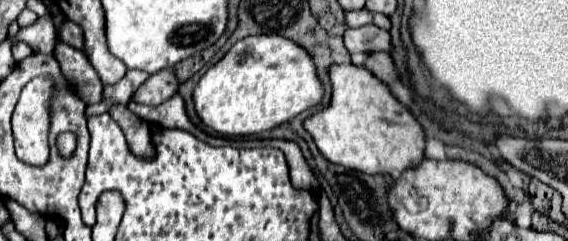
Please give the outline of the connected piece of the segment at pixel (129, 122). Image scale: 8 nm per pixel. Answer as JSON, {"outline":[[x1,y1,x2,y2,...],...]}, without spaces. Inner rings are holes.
{"outline":[[125,104,109,106,109,116,121,126,129,142,129,148,133,150,133,154,137,154,137,158,151,158,155,154,153,138,147,122,137,118]]}

